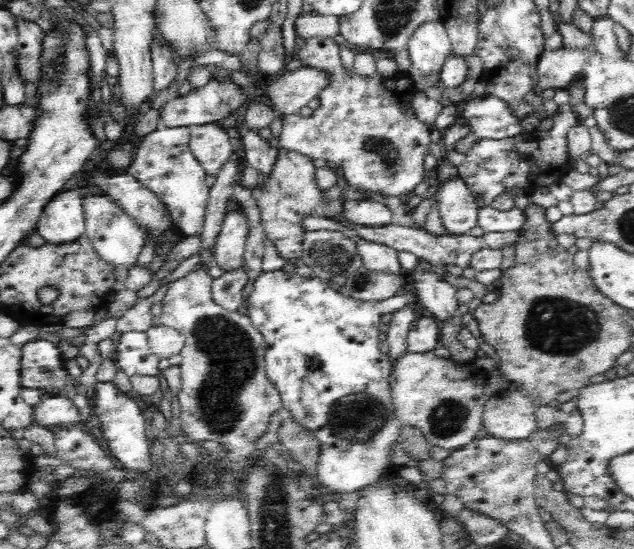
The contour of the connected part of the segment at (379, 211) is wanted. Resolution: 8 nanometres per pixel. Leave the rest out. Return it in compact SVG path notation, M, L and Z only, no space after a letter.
M346 200L344 217L350 224L372 228L385 228L392 224L392 212L380 201Z

